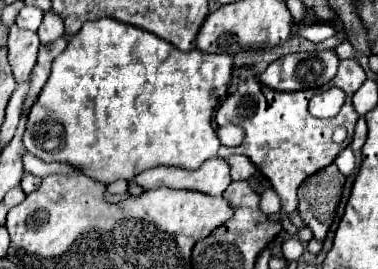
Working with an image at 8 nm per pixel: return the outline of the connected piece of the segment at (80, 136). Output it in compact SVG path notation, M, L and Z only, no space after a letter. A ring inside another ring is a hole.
M99 18L95 22L85 22L83 28L69 40L69 46L53 60L51 76L29 112L29 122L27 122L27 130L23 136L23 144L29 154L33 154L45 162L59 162L59 164L69 164L77 170L85 170L85 172L89 172L89 178L93 178L105 186L119 178L131 180L133 176L141 174L143 170L149 170L153 166L179 166L185 170L197 170L205 160L217 156L219 138L211 126L211 116L213 116L215 106L219 106L219 102L227 96L231 72L233 72L233 58L229 54L209 54L209 52L201 52L201 50L181 52L173 44L165 42L163 38L159 38L147 30L141 30L137 26L123 24L113 18Z

